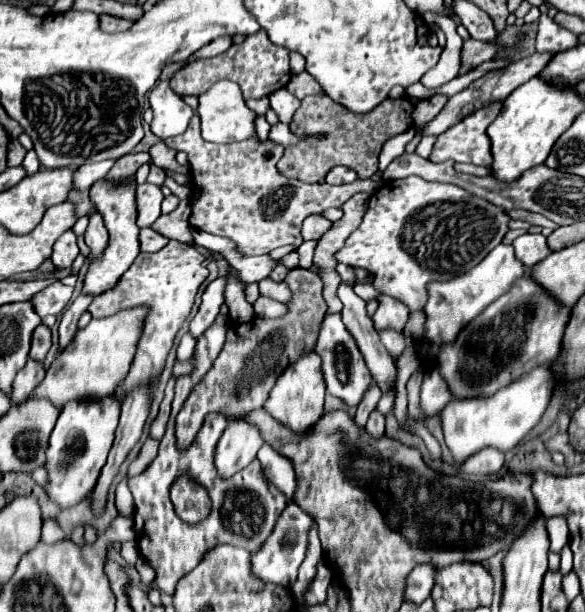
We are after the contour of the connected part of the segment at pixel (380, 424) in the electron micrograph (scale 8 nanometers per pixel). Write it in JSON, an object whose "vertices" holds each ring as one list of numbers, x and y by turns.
{"vertices":[[372,410,370,412,370,418,366,422,366,430,372,434,372,436,382,436,384,434,384,414,378,412,378,410]]}

